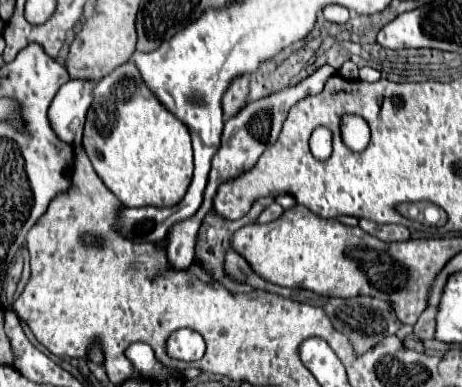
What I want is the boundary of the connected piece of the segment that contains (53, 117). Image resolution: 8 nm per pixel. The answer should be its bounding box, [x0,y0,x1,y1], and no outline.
[48,80,96,146]

